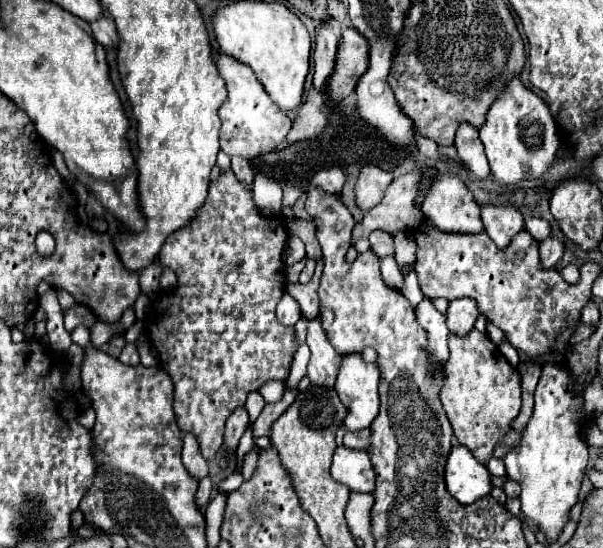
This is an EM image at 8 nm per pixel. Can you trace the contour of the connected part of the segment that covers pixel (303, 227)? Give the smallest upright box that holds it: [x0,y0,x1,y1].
[287,219,321,261]

